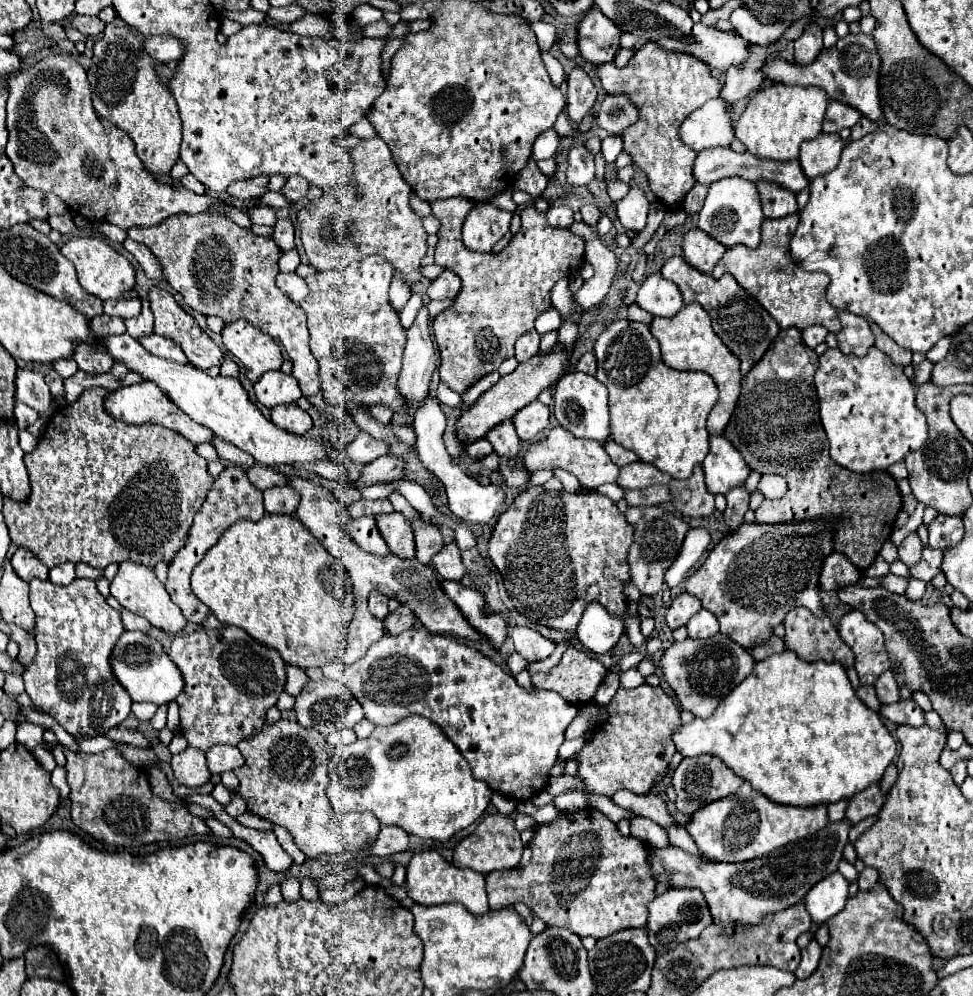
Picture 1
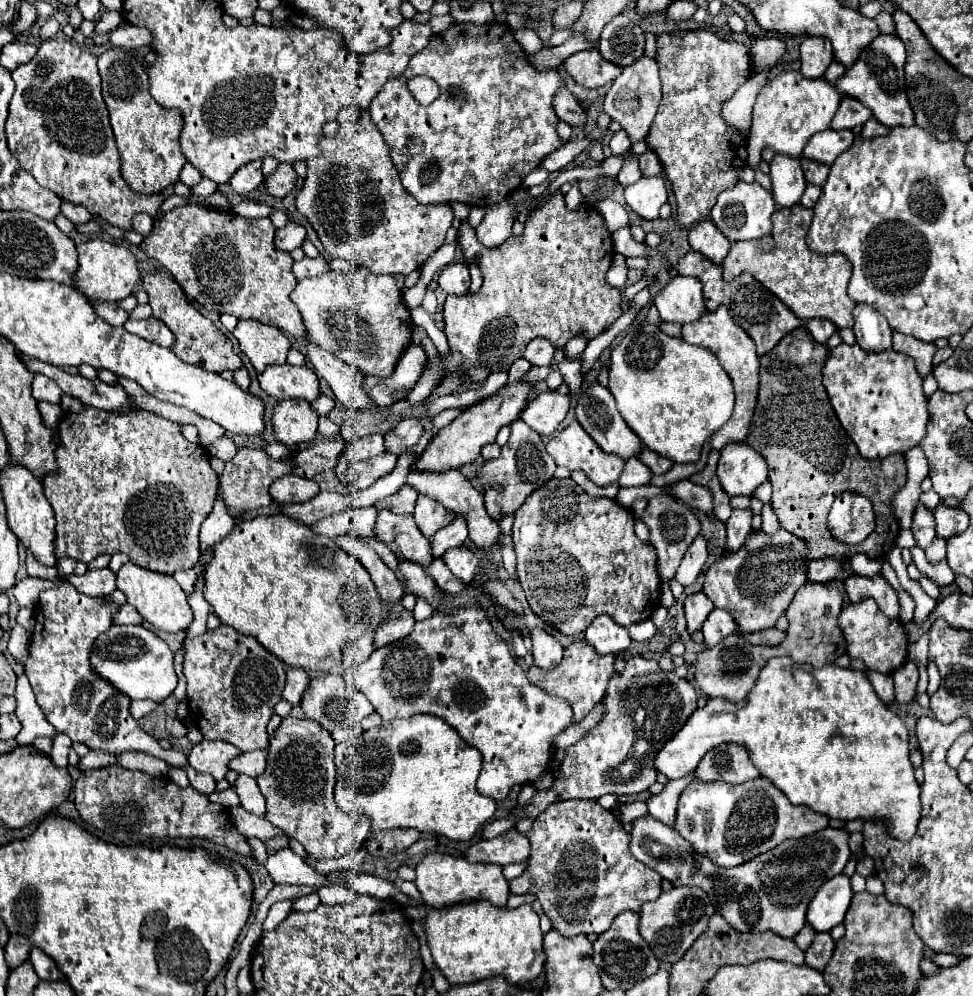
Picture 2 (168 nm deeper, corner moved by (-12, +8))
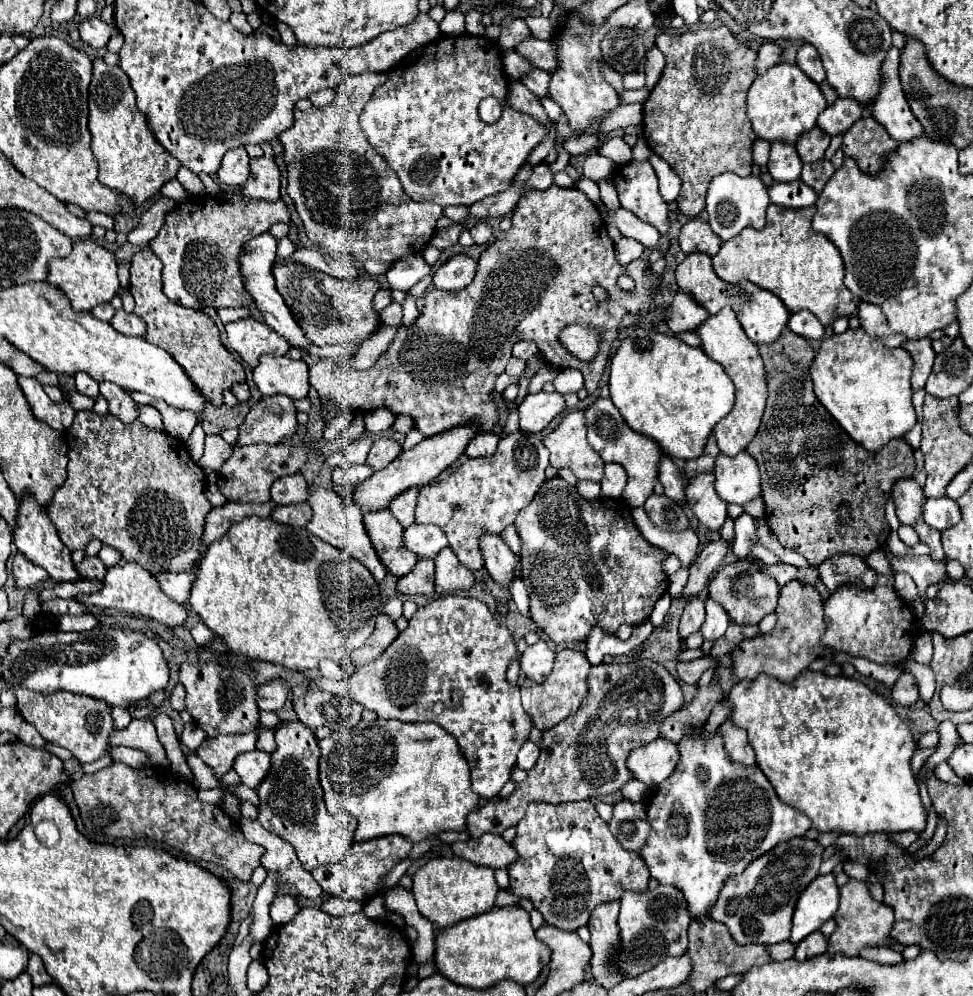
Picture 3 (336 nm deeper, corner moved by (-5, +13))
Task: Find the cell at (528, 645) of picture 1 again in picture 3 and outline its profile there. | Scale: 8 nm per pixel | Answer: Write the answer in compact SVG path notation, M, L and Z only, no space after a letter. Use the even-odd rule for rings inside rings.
M544 638L528 646L520 656L522 672L534 682L544 682L546 676L552 672L552 664L554 664L554 650L546 644Z

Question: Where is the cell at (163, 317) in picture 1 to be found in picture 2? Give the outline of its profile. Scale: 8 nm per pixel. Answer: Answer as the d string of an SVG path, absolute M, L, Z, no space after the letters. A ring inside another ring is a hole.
M155 269L143 275L141 279L143 289L149 295L149 305L153 309L153 317L161 319L171 333L175 335L175 343L171 345L171 351L185 363L201 367L205 371L211 373L221 373L221 371L237 371L243 367L241 357L233 351L231 341L223 335L223 331L219 327L215 327L205 315L201 315L191 301L185 297L185 293L181 291L181 287L177 285L177 281L163 269Z

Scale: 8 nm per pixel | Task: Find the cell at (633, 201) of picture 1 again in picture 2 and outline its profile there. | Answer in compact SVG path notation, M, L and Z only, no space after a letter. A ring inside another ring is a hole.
M641 177L637 183L625 187L625 199L633 213L643 219L657 219L661 205L667 201L665 177Z

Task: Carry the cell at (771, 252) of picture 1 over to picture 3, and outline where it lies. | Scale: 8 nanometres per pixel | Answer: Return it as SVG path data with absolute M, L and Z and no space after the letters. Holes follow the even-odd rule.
M770 204L768 214L766 214L766 226L762 230L746 228L738 236L734 236L734 238L730 238L728 242L722 244L720 252L712 258L714 272L718 274L718 278L722 278L724 282L730 282L730 284L736 284L742 278L748 278L756 286L776 294L786 304L786 308L790 312L810 310L824 326L834 322L836 318L854 316L858 302L852 296L852 292L844 286L844 262L842 262L842 256L828 238L824 242L824 236L820 236L820 234L816 234L812 230L810 222L812 222L814 212L816 212L814 206L792 210L792 208L782 208L782 206Z

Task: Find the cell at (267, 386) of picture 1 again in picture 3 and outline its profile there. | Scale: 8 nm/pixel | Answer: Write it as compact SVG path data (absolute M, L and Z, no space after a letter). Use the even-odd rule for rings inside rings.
M260 356L260 364L254 368L254 382L262 396L286 394L290 398L306 398L310 388L308 364L286 356Z

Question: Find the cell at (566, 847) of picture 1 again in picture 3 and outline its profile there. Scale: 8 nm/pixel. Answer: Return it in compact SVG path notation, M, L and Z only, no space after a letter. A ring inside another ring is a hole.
M590 800L566 802L566 804L530 804L526 816L516 826L516 838L512 846L518 852L518 860L508 866L510 892L530 898L534 908L542 912L544 920L560 930L578 930L586 926L592 910L598 904L620 900L624 892L646 892L650 872L646 862L636 854L622 848L608 824L598 816Z

